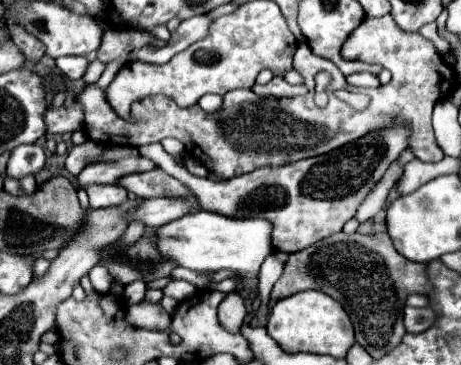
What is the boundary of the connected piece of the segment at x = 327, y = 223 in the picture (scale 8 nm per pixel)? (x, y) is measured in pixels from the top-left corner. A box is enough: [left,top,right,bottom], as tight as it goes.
[139,122,409,254]

